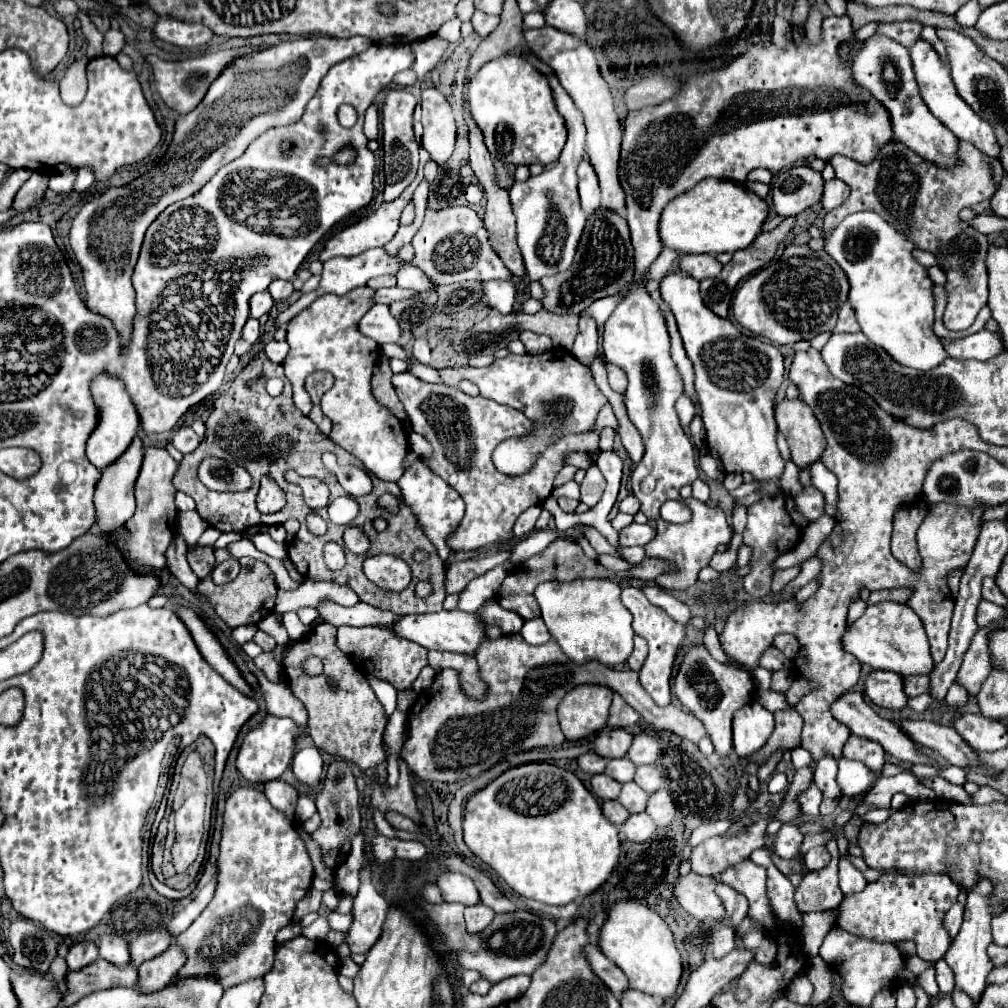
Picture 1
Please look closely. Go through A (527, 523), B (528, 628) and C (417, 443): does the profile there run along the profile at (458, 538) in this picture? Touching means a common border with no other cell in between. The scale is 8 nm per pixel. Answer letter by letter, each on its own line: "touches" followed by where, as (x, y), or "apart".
A: touches (522, 513)
B: apart
C: touches (426, 441)

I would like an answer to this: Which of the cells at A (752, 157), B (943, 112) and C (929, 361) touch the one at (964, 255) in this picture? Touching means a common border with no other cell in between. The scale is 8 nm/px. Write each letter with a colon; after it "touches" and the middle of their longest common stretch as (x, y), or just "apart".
A: touches (859, 161)
B: touches (978, 149)
C: touches (882, 219)

